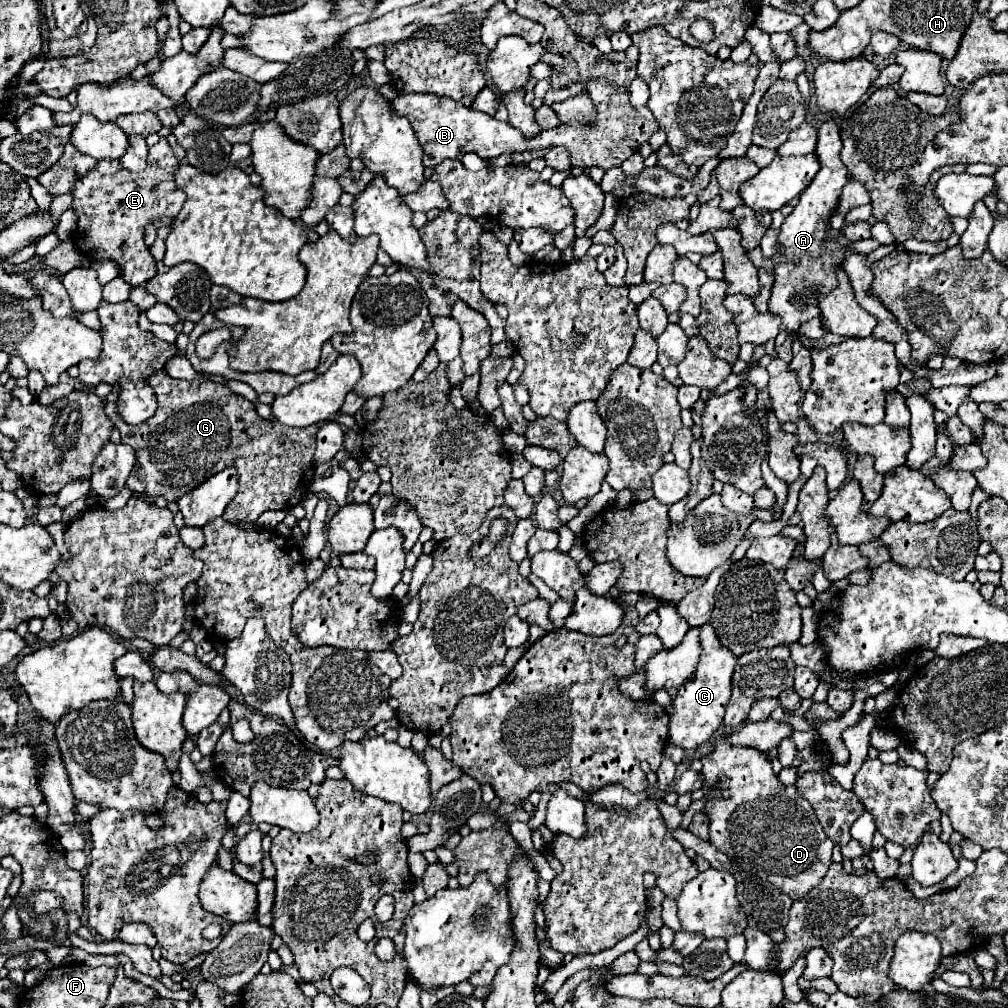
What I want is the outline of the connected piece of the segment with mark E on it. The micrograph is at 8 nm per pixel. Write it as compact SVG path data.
M161 138L155 146L149 148L149 158L147 158L147 168L143 172L129 172L125 170L119 160L99 160L97 166L85 174L83 178L79 178L73 186L73 210L79 216L77 222L77 230L73 232L71 240L75 242L79 252L85 252L91 260L113 260L117 262L117 266L121 268L121 278L125 278L125 282L129 282L131 286L139 286L143 280L147 282L153 274L155 274L155 260L149 254L149 248L143 242L143 228L147 222L151 222L153 218L159 216L177 216L183 202L185 202L185 194L181 190L175 188L175 170L179 168L179 158L175 156L173 148L169 146L169 142L165 142L165 138Z

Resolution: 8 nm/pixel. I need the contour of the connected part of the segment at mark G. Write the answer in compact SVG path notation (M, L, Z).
M157 370L147 378L147 384L155 390L159 408L151 420L139 426L127 426L119 420L115 412L115 400L117 392L111 392L105 398L105 410L111 422L121 432L121 442L131 444L137 452L137 464L131 470L127 478L127 488L135 494L147 492L153 496L165 496L167 502L177 500L179 496L193 490L197 484L205 482L205 478L211 478L213 474L221 472L227 466L237 468L239 474L239 490L229 504L229 514L223 514L229 524L243 526L243 524L255 524L257 518L265 510L289 510L295 506L301 496L311 486L313 480L313 452L315 452L315 438L317 438L317 424L307 428L287 428L281 422L275 420L263 420L257 412L253 402L247 398L233 394L227 386L215 384L215 382L187 382L187 380L175 380L167 376L167 372Z

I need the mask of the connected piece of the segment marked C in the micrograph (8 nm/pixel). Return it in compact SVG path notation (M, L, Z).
M709 624L701 626L699 638L701 656L697 662L697 670L693 678L679 688L669 710L669 742L683 750L701 748L719 728L723 728L723 714L731 696L731 676L737 662L737 658L727 648L721 646L719 638L715 636Z

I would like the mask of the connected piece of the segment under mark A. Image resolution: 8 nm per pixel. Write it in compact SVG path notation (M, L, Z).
M827 120L817 128L817 146L813 152L821 168L811 180L811 186L807 186L807 190L799 196L799 204L785 218L779 234L783 254L775 258L775 284L769 298L769 312L781 316L781 330L775 338L775 346L781 346L789 334L799 330L801 324L821 314L817 308L817 292L831 292L837 286L835 268L845 258L845 250L825 234L829 214L837 210L841 188L847 182L847 168L839 160L841 138L835 120Z

